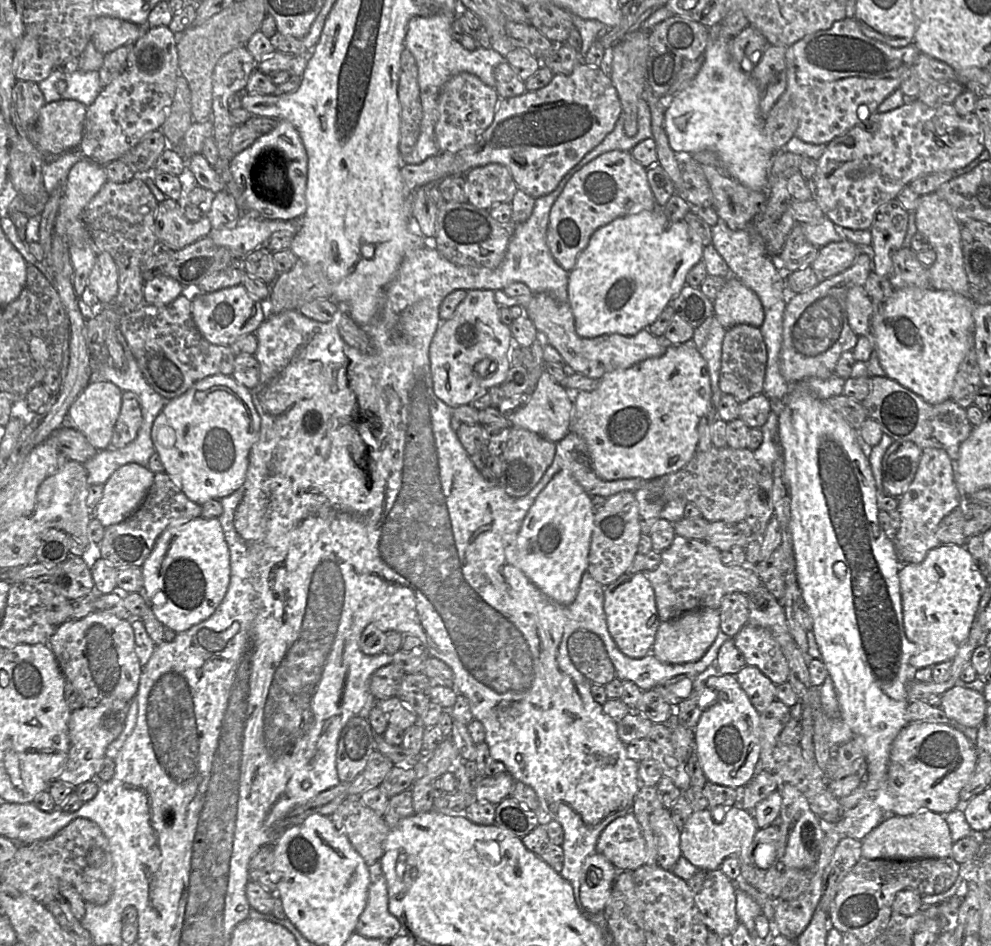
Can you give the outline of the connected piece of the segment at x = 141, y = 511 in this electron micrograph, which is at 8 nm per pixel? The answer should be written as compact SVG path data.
M166 472L154 474L153 484L139 508L124 521L105 528L99 545L100 556L116 569L141 567L159 536L172 524L183 524L201 517L202 505L191 501Z

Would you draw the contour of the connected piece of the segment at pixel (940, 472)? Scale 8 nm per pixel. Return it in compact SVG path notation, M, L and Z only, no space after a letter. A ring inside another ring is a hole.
M936 448L922 450L914 480L897 499L901 515L901 525L893 540L897 557L902 564L921 563L930 550L941 545L937 538L941 520L963 503L963 495L954 480L954 462L946 451Z

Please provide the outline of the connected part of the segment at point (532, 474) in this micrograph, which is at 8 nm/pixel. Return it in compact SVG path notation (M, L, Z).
M511 427L507 446L500 455L502 459L502 473L498 478L498 486L514 498L527 495L551 465L555 456L555 450L555 442L546 440L529 430Z

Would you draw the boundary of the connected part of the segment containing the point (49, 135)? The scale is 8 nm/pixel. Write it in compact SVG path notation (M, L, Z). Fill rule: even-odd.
M75 100L46 103L36 122L37 146L51 155L79 148L82 141L87 107Z

